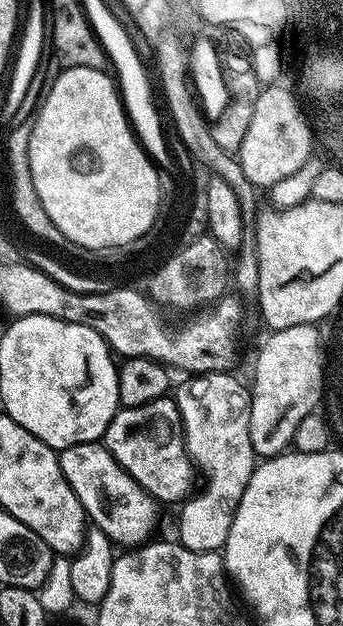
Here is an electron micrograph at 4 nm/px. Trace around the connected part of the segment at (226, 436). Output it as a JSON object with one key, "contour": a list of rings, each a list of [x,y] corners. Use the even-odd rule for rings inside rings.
{"contour":[[[230,371],[225,372],[205,372],[202,374],[192,375],[187,378],[187,381],[180,386],[179,389],[176,387],[173,392],[173,399],[177,407],[179,407],[179,418],[183,421],[183,441],[187,443],[187,452],[191,455],[191,462],[195,465],[196,469],[201,470],[201,476],[207,481],[203,484],[203,489],[196,491],[190,498],[182,501],[181,507],[178,509],[179,512],[179,536],[177,536],[178,543],[183,544],[189,550],[194,552],[219,552],[227,544],[229,538],[229,530],[233,526],[233,518],[235,517],[235,511],[237,506],[241,502],[241,498],[245,494],[245,486],[249,486],[249,478],[255,472],[255,465],[257,463],[257,457],[253,450],[253,442],[249,438],[249,418],[251,417],[251,393],[242,384],[237,377],[231,376]]]}

